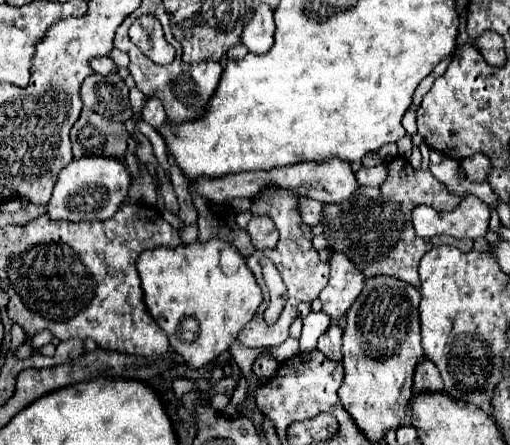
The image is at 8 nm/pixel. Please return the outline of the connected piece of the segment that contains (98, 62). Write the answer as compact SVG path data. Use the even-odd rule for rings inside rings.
M106 55L106 57L96 57L90 61L90 67L98 73L98 75L110 75L118 71L118 65Z

